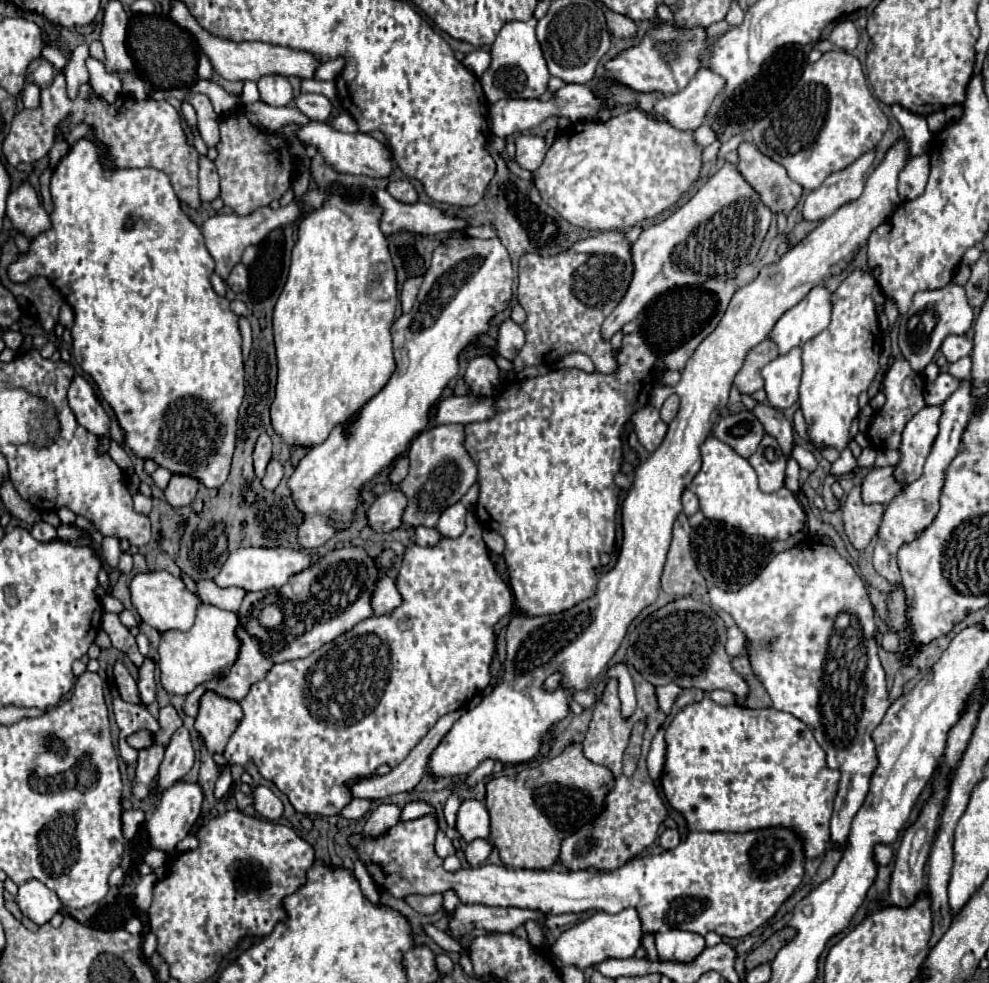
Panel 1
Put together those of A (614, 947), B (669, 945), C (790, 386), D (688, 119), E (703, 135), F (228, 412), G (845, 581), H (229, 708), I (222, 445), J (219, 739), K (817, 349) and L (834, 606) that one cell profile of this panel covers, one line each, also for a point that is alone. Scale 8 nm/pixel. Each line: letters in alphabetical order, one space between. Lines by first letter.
A
B
C
D
E
F I
G L
H J
K

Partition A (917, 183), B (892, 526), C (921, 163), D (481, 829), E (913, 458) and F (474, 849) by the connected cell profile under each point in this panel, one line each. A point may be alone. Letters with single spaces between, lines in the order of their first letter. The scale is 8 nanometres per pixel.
A C
B
D
E
F

